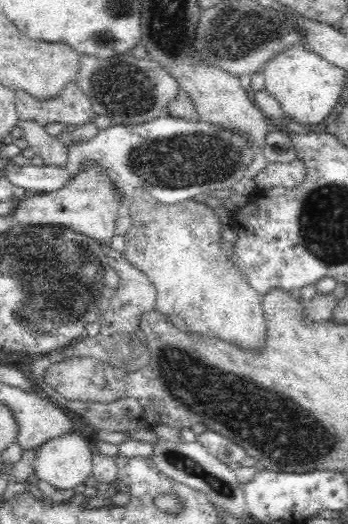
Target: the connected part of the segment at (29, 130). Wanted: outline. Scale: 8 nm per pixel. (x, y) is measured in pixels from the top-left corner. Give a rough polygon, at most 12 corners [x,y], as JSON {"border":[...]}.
{"border":[[18,119],[35,156],[68,166],[69,148],[33,120]]}

